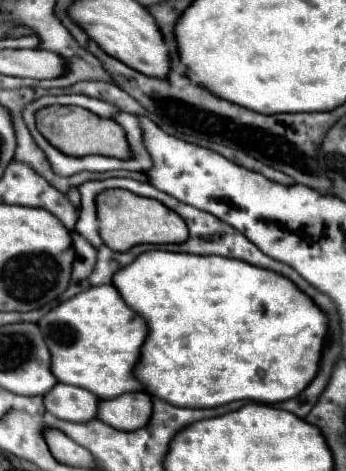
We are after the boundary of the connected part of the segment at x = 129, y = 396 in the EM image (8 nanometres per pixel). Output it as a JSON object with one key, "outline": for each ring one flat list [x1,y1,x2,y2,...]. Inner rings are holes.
{"outline":[[144,391,124,393,114,399,106,399,98,403,96,419,102,423,120,429,134,431,148,423,148,415,152,413,152,399]]}

